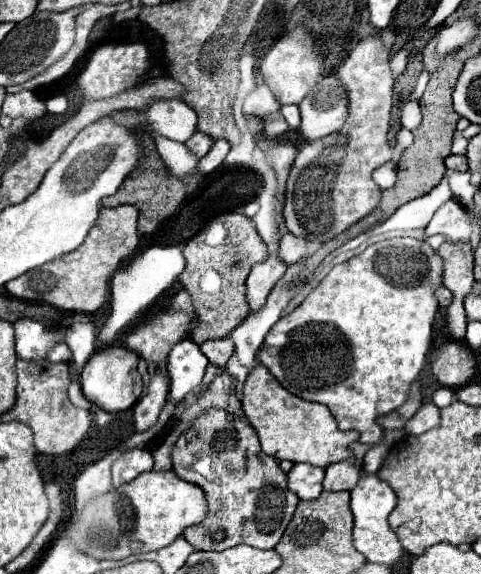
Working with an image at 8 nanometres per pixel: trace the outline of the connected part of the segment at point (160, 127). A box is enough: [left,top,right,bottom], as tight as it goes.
[144,99,196,143]

